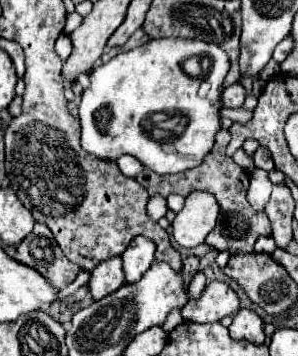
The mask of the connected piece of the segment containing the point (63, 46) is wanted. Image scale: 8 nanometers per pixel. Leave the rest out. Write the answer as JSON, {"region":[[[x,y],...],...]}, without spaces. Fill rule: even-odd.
{"region":[[[62,34],[62,36],[56,40],[56,54],[60,56],[60,60],[66,60],[66,58],[70,56],[70,50],[72,50],[70,38],[68,38],[66,34]]]}

